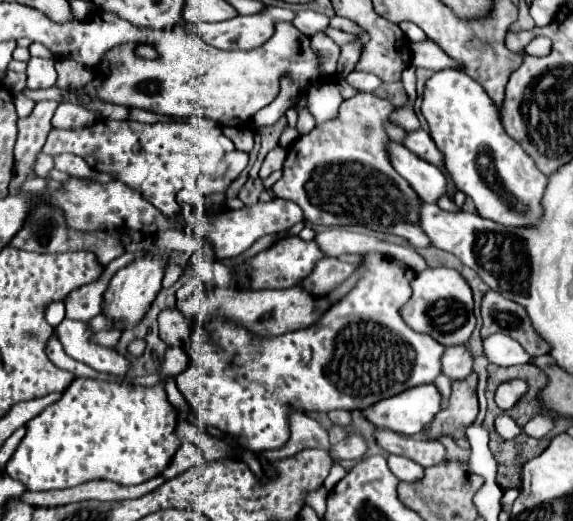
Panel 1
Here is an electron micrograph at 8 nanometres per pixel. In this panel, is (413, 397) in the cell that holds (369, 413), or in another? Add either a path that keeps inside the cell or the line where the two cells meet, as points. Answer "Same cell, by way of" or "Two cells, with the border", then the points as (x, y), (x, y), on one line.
Same cell, by way of (392, 404)

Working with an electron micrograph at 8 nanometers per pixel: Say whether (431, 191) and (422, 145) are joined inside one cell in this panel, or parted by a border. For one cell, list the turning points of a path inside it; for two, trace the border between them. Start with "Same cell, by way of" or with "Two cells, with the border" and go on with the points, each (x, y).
Two cells, with the border (403, 144), (408, 150), (414, 152), (416, 156), (445, 171)

